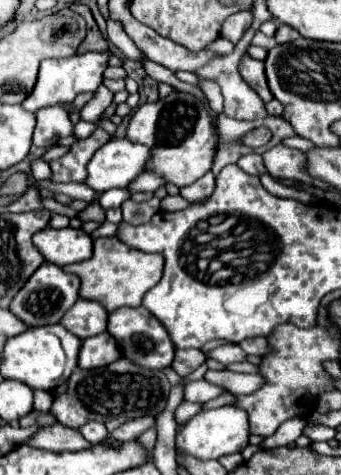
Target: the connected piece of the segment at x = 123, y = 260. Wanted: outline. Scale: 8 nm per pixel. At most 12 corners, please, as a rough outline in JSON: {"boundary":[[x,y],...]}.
{"boundary":[[117,236],[97,238],[93,258],[63,270],[81,298],[113,312],[141,306],[163,276],[163,256]]}

